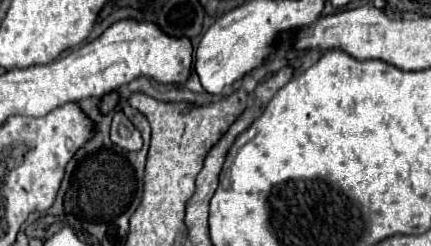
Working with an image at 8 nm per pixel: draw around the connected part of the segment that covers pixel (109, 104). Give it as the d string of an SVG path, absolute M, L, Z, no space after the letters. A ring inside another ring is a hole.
M110 91L110 93L104 93L102 97L100 97L100 101L98 101L98 109L102 111L102 113L110 113L110 111L114 111L116 109L116 105L118 105L118 93L116 91Z

